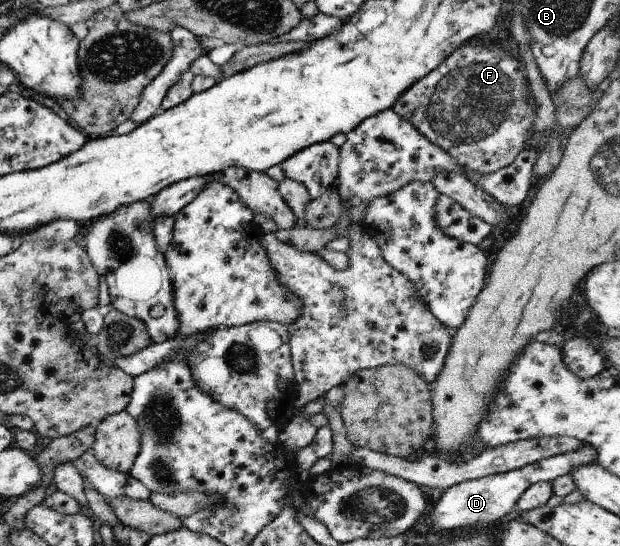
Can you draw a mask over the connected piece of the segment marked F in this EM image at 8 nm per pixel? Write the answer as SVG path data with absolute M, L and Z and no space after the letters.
M463 44L451 52L435 70L403 92L393 104L392 110L425 136L431 144L449 152L457 166L467 174L487 174L498 172L515 161L520 151L525 149L527 138L538 126L539 104L530 88L526 70L519 57L495 47L471 46Z

